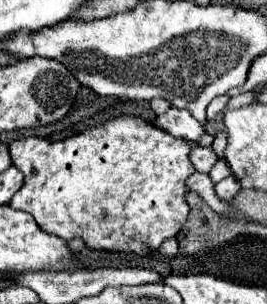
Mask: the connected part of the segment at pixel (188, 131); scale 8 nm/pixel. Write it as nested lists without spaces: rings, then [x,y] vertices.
[[[169,108],[165,114],[157,116],[153,124],[175,138],[183,138],[189,142],[199,142],[205,132],[203,126],[187,110],[181,108]]]

